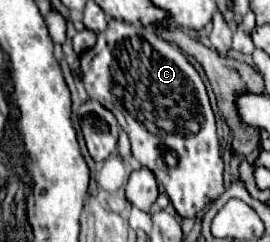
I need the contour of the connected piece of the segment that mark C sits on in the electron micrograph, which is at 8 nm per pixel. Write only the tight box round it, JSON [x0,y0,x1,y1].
[78,18,224,218]

